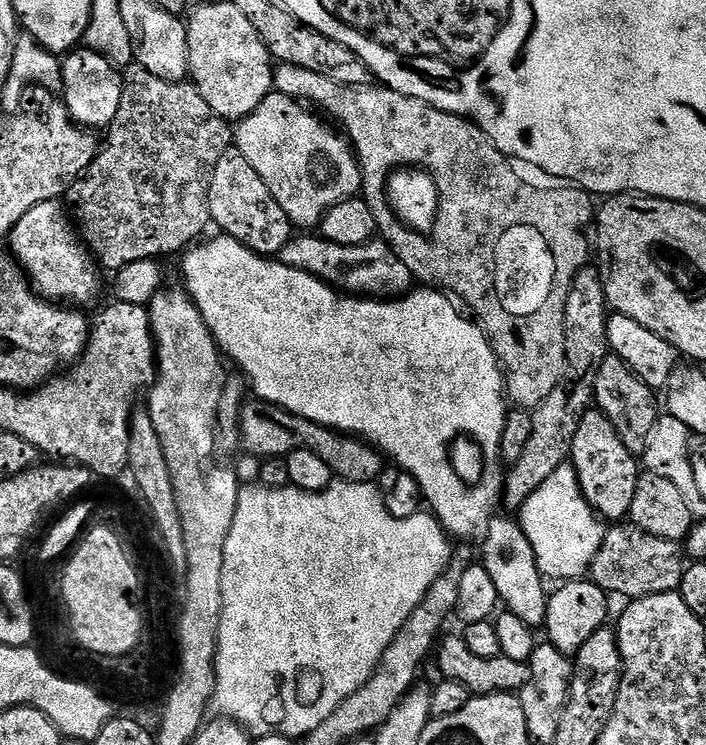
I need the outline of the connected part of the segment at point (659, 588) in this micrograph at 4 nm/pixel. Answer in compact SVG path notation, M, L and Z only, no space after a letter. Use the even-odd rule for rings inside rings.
M620 522L605 531L604 541L590 569L590 579L593 584L596 584L606 593L615 594L617 592L620 596L628 596L627 598L639 598L677 591L685 567L684 552L677 541L662 540L652 534L646 534L631 522Z

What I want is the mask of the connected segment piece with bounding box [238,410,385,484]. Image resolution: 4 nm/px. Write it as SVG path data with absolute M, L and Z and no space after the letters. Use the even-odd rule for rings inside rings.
M241 411L238 425L238 440L244 443L244 448L252 456L260 456L264 460L287 458L295 448L309 448L326 466L330 466L333 477L350 484L371 484L377 478L376 475L383 470L385 461L381 453L375 448L364 443L363 440L354 437L337 434L331 428L321 428L319 424L305 423L300 436L292 428L271 420L264 412ZM381 460L381 461L380 461ZM384 463L384 464L383 464Z

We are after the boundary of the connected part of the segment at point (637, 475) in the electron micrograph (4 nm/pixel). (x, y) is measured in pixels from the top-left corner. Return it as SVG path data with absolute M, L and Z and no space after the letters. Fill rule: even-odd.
M589 410L582 418L578 434L574 434L570 463L576 472L584 501L601 520L620 522L631 513L634 490L640 481L642 468L634 453L626 450L612 423L600 411Z

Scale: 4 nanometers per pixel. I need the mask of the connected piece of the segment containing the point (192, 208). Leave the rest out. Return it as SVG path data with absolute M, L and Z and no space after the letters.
M131 63L122 72L122 102L118 106L118 114L114 114L111 124L106 129L108 141L103 141L102 147L97 151L94 162L86 166L86 170L75 180L66 193L66 207L74 221L74 227L84 242L85 249L92 253L93 260L101 269L109 268L112 274L120 269L130 266L130 262L142 262L143 260L156 260L160 256L172 256L175 252L183 253L189 246L195 245L205 235L207 228L210 228L212 215L210 214L210 178L214 178L214 166L218 166L218 158L226 154L228 148L233 147L234 132L229 121L223 120L210 106L206 106L206 98L198 94L196 85L191 82L166 82L150 70L143 68L141 64Z

